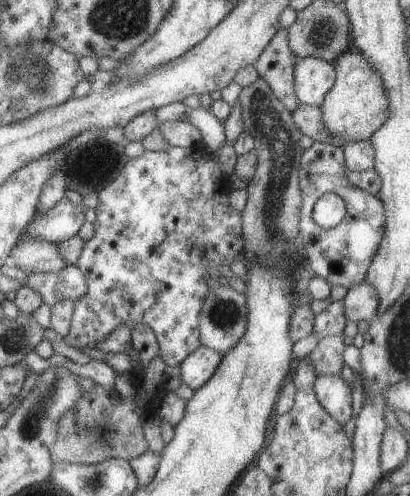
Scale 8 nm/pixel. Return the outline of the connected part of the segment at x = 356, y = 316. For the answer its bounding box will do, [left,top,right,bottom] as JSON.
[341,281,379,323]

